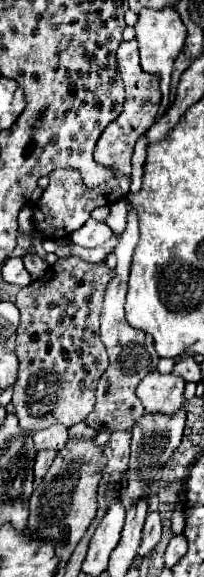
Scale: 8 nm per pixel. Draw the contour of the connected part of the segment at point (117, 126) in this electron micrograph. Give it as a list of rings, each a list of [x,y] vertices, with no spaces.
[[[123,41],[117,49],[117,73],[123,79],[125,85],[125,105],[121,115],[105,127],[101,133],[97,145],[95,145],[95,161],[97,163],[113,163],[113,165],[131,165],[133,157],[133,147],[135,141],[155,123],[157,111],[159,111],[159,101],[161,101],[161,91],[159,91],[159,77],[145,73],[139,65],[139,49],[137,41]]]

